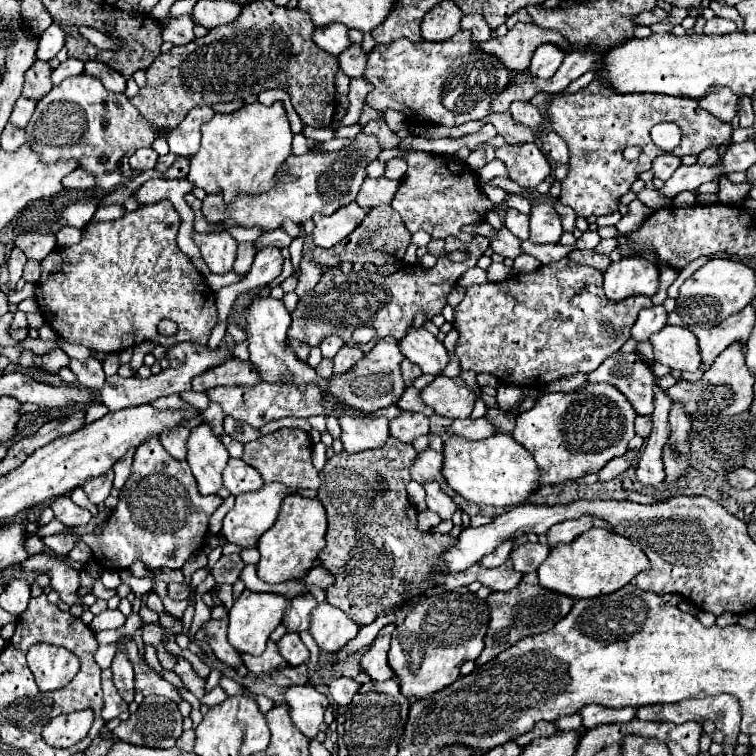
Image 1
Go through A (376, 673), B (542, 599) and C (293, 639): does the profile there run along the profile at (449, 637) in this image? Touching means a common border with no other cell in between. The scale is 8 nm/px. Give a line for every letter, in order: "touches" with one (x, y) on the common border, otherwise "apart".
A: touches (388, 652)
B: touches (486, 629)
C: apart

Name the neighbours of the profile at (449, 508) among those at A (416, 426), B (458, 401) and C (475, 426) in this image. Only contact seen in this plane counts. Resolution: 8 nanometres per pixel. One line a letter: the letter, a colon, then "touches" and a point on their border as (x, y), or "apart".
A: apart
B: apart
C: apart

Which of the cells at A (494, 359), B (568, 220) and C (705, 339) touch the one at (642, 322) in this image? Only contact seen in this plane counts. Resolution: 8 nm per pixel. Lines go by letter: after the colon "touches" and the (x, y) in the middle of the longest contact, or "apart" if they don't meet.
A: touches (637, 316)
B: apart
C: apart

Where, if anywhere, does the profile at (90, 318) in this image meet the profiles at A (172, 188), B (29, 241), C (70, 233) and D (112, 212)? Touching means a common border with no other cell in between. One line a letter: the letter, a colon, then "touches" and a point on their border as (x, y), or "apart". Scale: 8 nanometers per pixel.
A: touches (171, 203)
B: touches (48, 253)
C: touches (74, 243)
D: touches (110, 219)

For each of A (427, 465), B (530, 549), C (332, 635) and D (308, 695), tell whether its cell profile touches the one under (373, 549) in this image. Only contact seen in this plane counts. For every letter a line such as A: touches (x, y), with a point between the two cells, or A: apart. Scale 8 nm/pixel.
A: touches (410, 466)
B: touches (514, 567)
C: touches (343, 613)
D: apart

